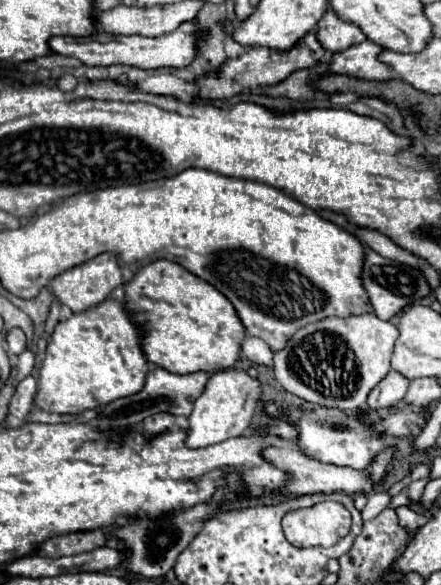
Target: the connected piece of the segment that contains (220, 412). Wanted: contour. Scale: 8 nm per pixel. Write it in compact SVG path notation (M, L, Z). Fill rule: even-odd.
M235 367L215 371L209 377L203 395L195 401L193 413L189 415L189 429L187 429L189 435L185 441L187 447L193 447L193 449L209 447L229 437L243 435L243 431L251 425L251 417L261 395L263 395L263 385L259 383L259 379L251 377L247 371L235 369Z

